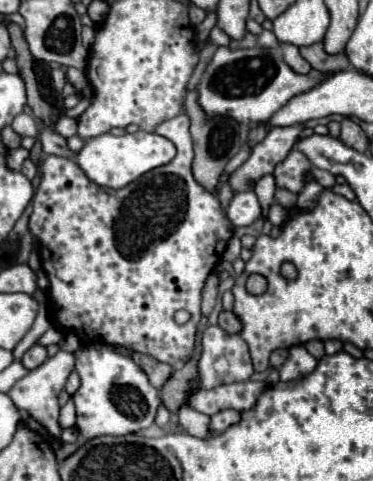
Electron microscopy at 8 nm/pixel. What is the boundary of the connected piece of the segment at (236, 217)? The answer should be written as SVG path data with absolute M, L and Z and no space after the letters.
M254 191L234 193L228 207L228 219L234 227L248 227L260 217L260 213L262 211L258 211L258 197Z

